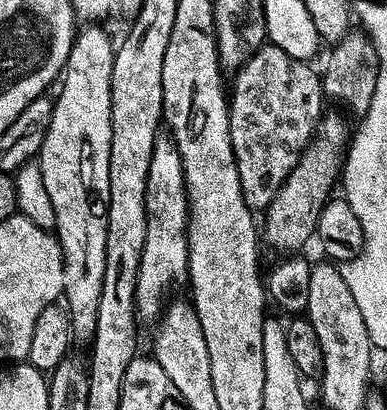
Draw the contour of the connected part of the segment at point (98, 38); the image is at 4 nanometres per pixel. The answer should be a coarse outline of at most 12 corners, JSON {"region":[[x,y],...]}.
{"region":[[78,31],[37,165],[74,337],[105,286],[116,43]]}

